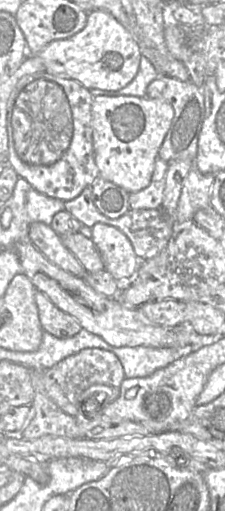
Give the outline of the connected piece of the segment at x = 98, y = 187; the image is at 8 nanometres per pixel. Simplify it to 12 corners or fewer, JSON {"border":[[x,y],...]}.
{"border":[[99,178],[87,188],[97,209],[118,218],[131,210],[131,193]]}

